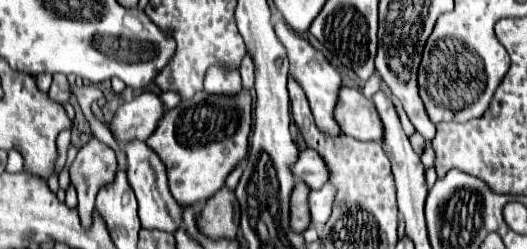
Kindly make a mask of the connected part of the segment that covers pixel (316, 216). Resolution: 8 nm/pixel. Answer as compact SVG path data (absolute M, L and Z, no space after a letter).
M326 184L320 190L310 192L308 196L308 206L310 206L310 226L324 226L324 222L328 220L328 214L332 210L332 198L334 198L334 190Z

